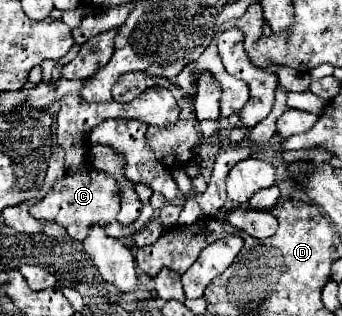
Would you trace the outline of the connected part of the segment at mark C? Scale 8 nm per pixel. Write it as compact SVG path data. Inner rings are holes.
M86 164L86 166L82 168L82 172L66 174L66 178L58 180L58 182L52 186L52 190L50 190L38 204L34 204L34 206L30 208L30 214L32 214L34 218L54 220L54 222L62 224L62 226L68 230L70 238L74 238L74 240L84 240L94 224L98 224L100 228L104 228L106 234L112 236L112 238L132 236L134 232L138 232L140 228L144 228L144 226L148 224L148 220L152 218L152 212L154 212L154 210L150 208L150 204L148 204L148 200L150 200L150 196L152 196L152 188L146 186L146 184L134 184L134 188L136 188L136 194L138 194L138 198L140 198L140 202L142 202L142 210L140 210L140 216L138 216L132 224L128 224L128 226L120 224L120 222L116 220L118 210L120 210L120 196L118 196L118 186L116 186L114 178L110 178L108 174L96 172L90 164Z

